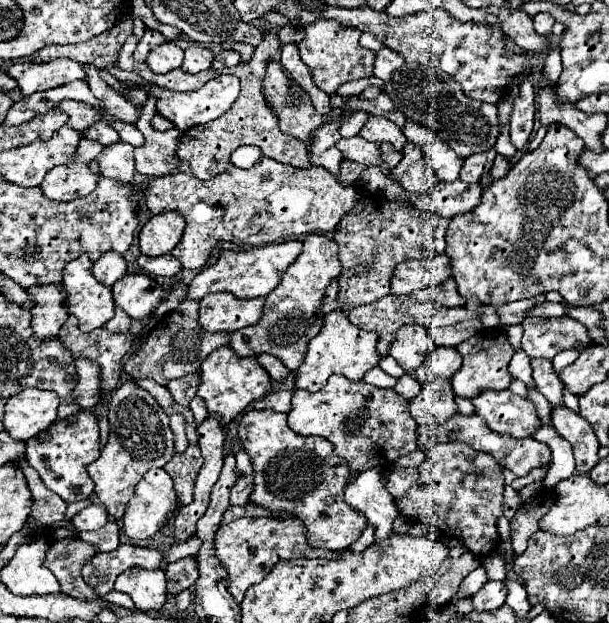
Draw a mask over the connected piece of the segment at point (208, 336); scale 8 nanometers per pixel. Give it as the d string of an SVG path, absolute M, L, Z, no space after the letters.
M191 300L191 302L181 302L177 306L177 310L165 314L159 320L159 324L147 334L137 356L127 358L127 362L125 362L127 376L133 380L153 378L157 384L167 386L171 380L199 370L201 362L213 350L217 350L229 342L229 334L211 334L211 332L203 330L197 322L197 312L199 312L199 302Z

